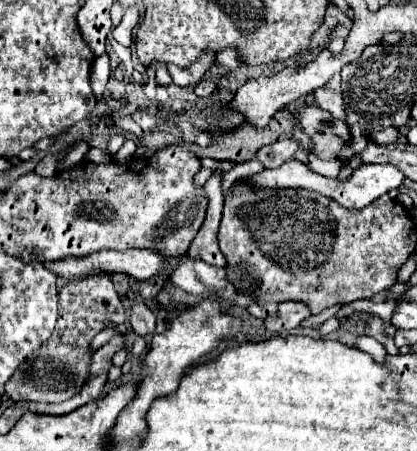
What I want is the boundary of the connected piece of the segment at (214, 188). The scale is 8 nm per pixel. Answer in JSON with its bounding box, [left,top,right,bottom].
[188,169,226,267]

